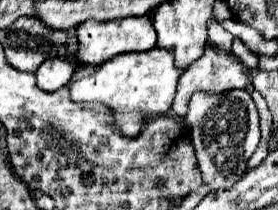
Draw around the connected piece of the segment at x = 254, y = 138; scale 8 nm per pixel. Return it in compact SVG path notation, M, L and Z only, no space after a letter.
M231 90L213 96L197 92L189 102L185 124L191 132L191 142L197 150L203 182L209 186L211 192L233 188L237 180L247 172L247 162L257 150L261 138L259 114L251 96L243 90Z

